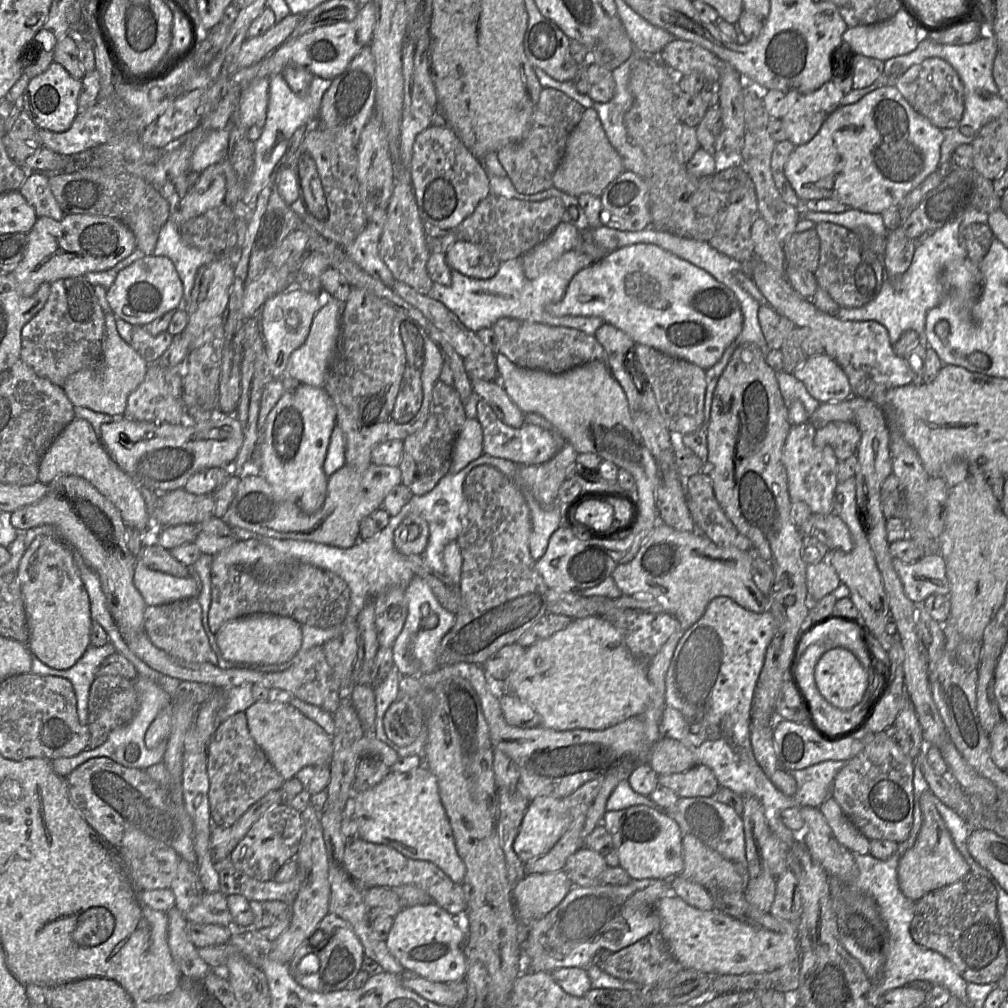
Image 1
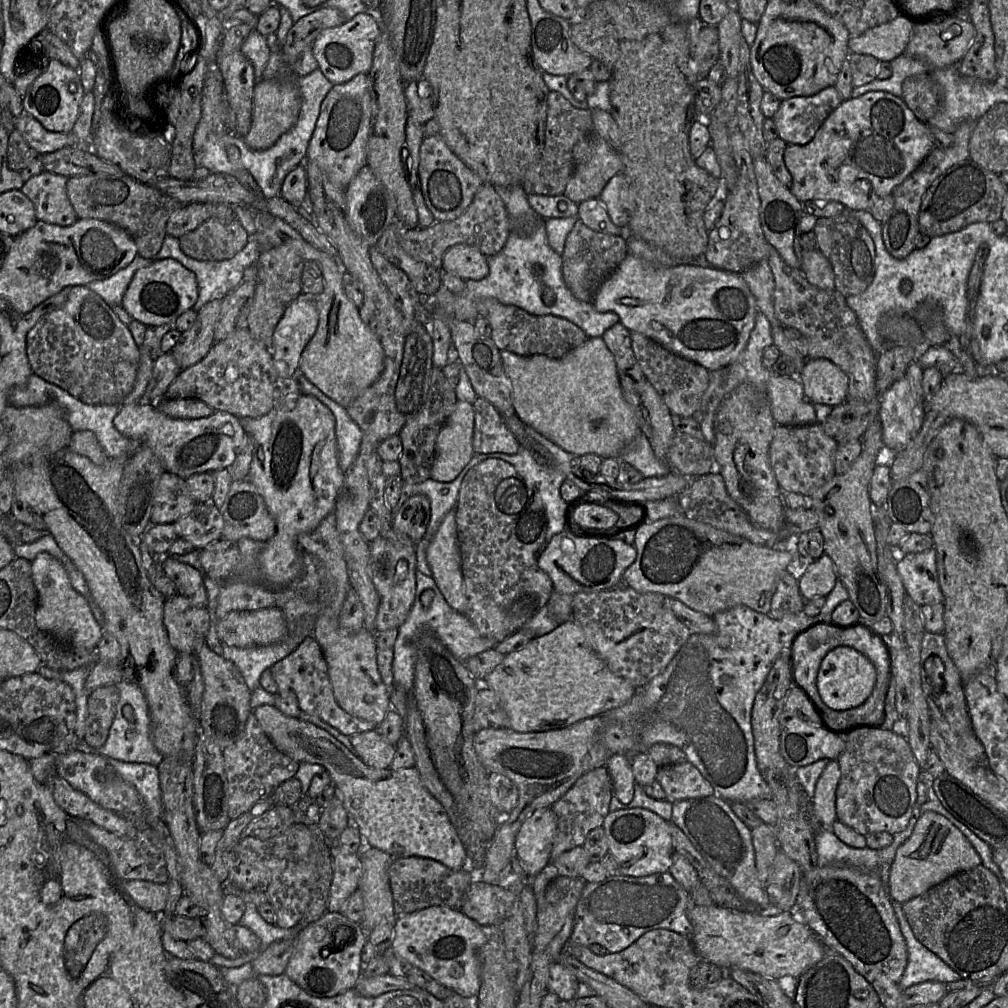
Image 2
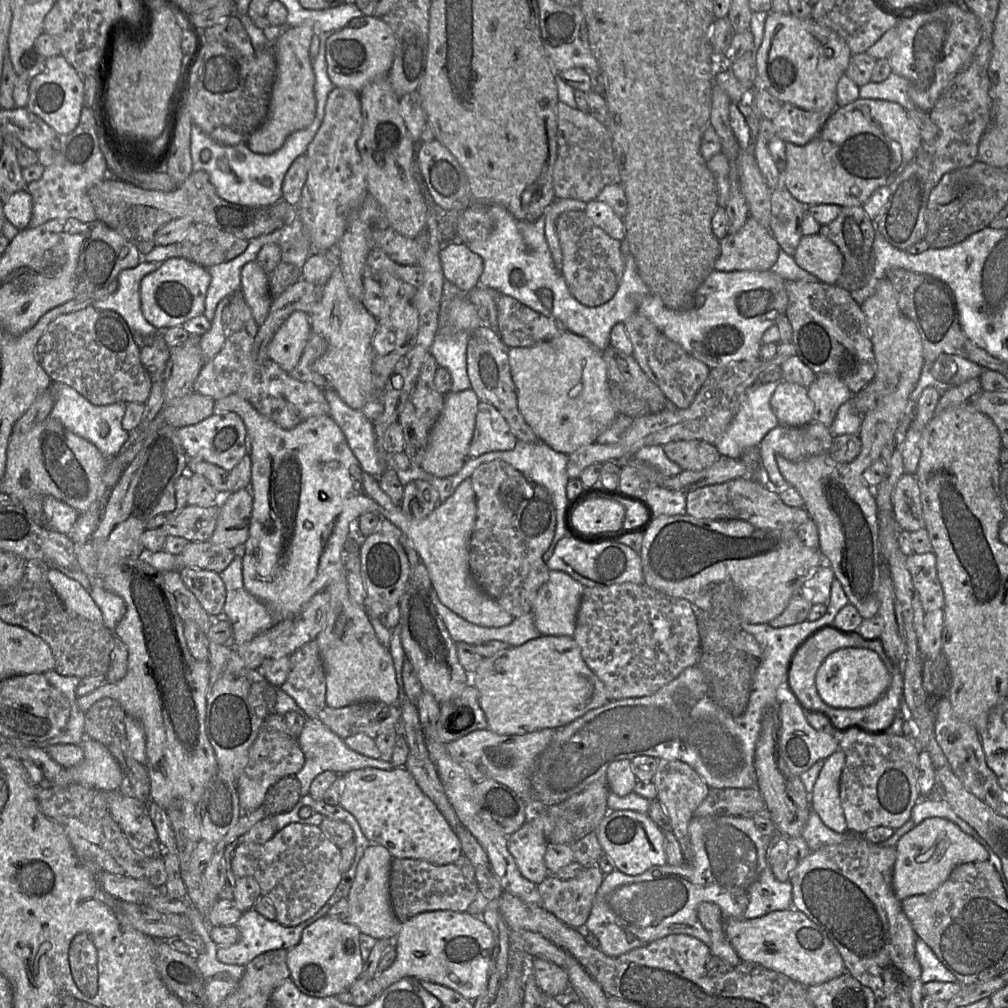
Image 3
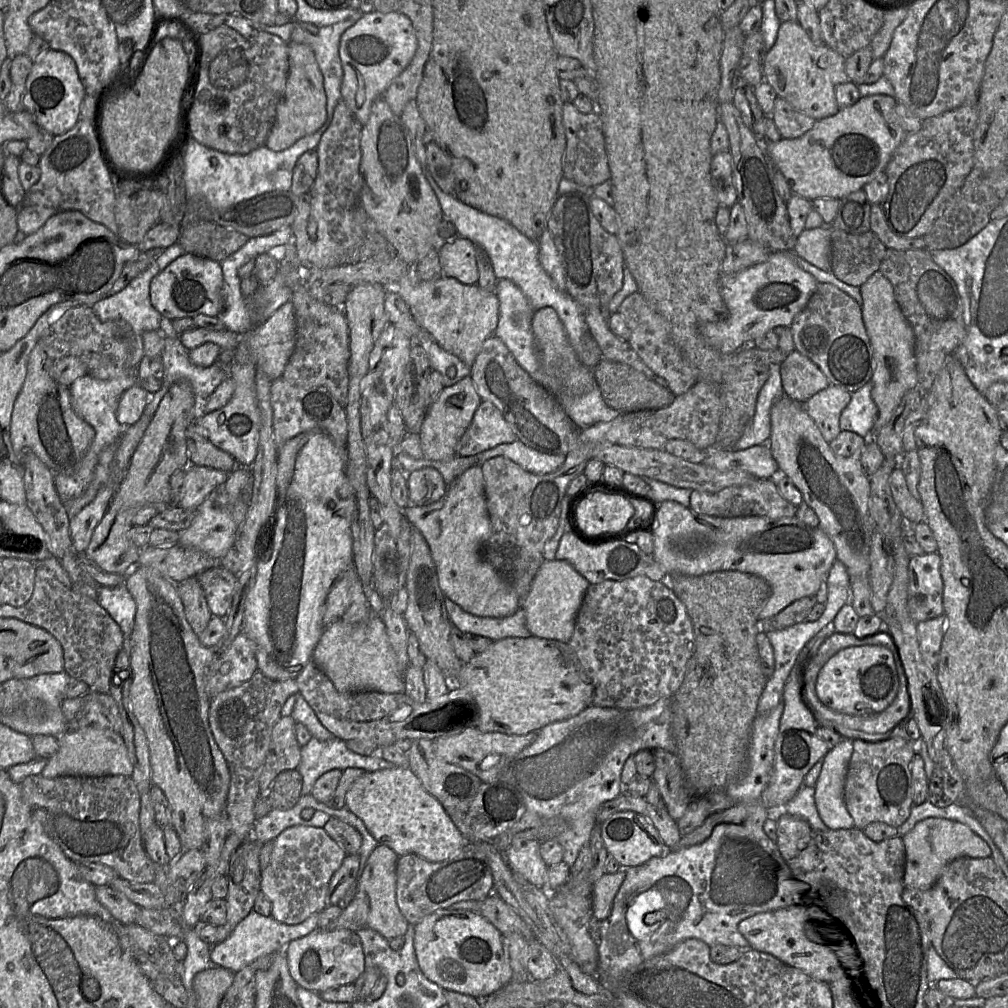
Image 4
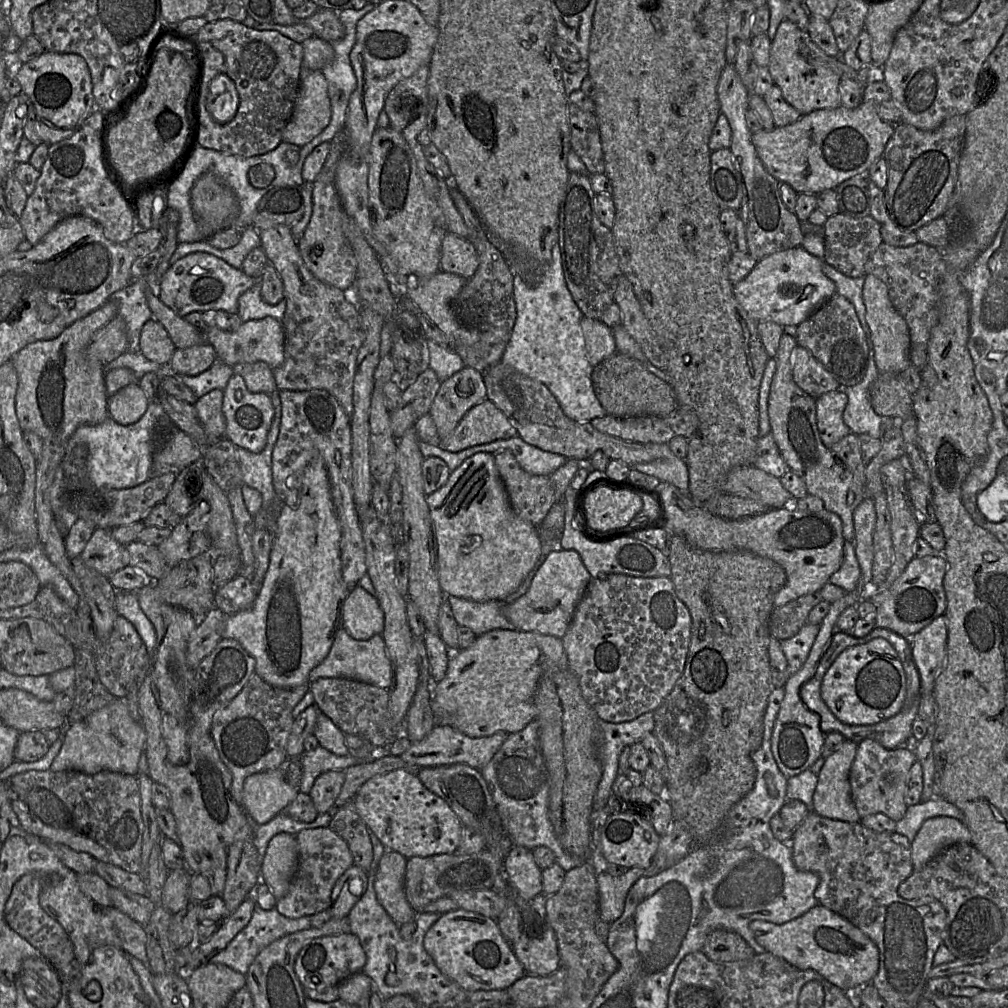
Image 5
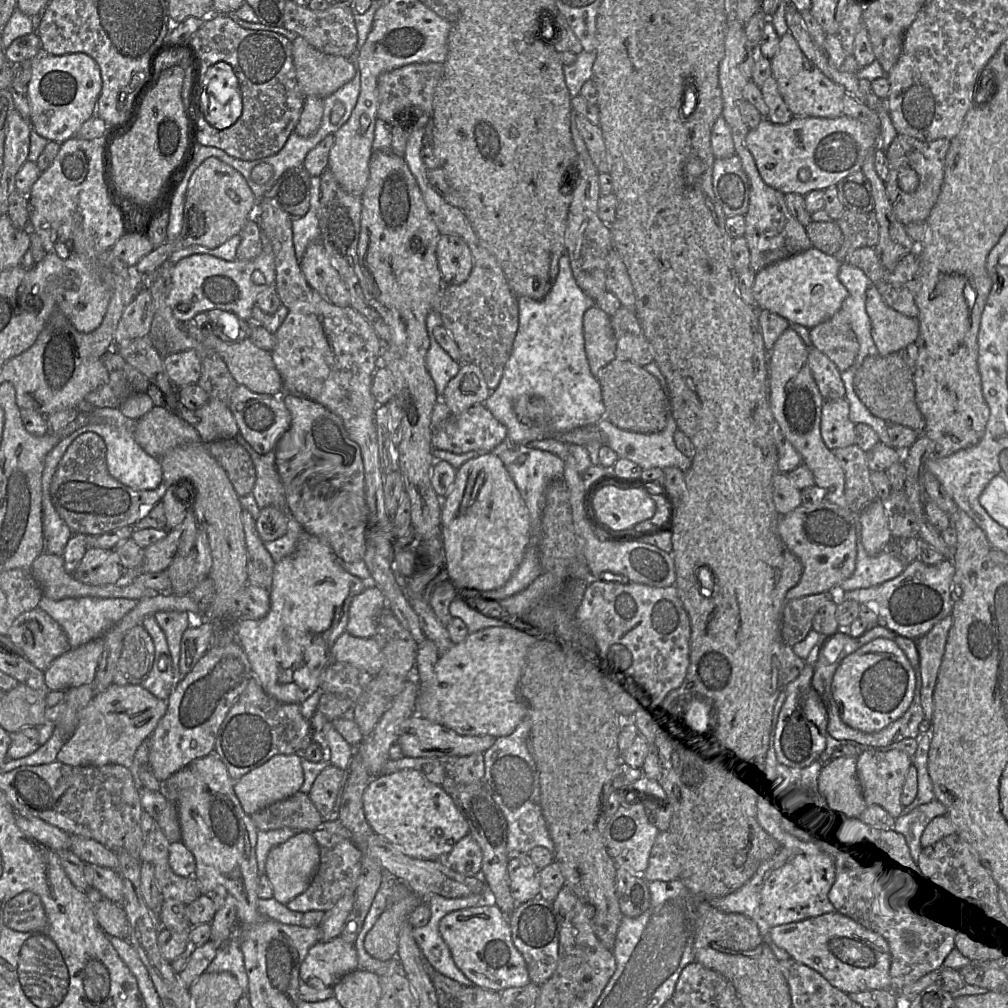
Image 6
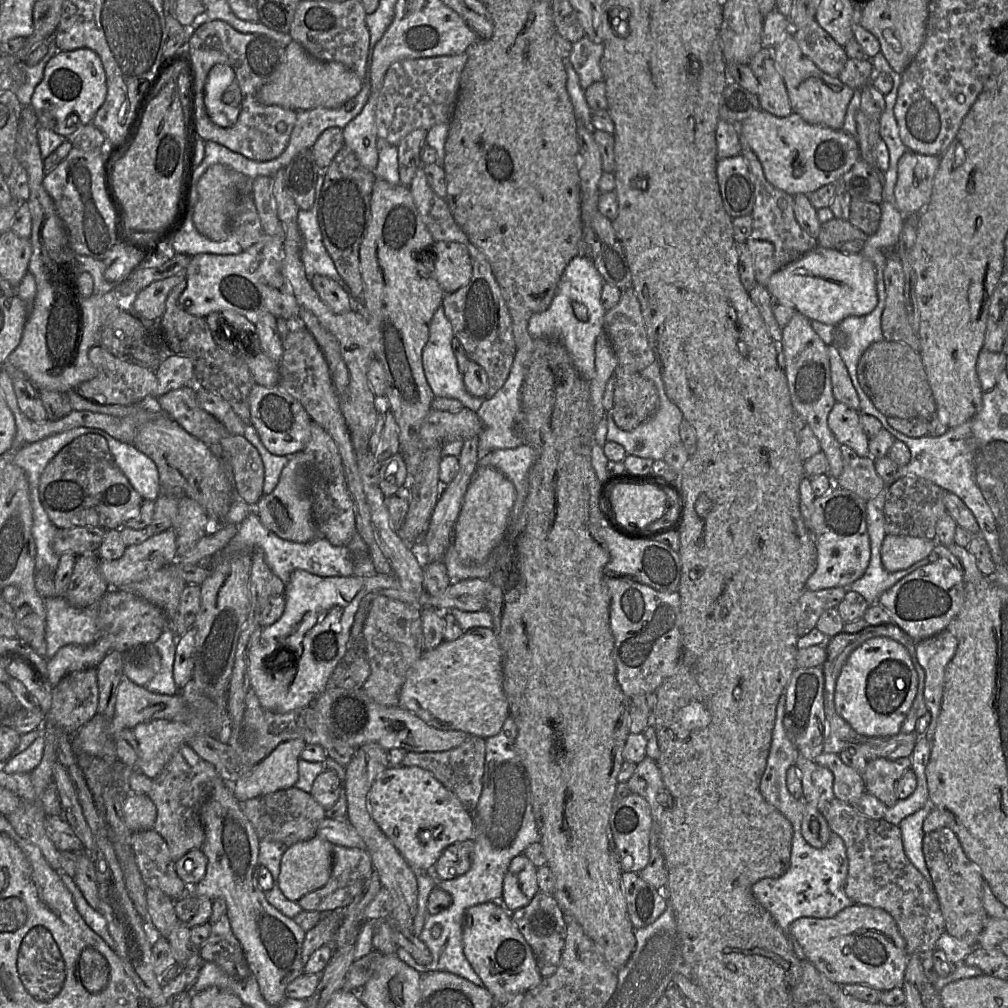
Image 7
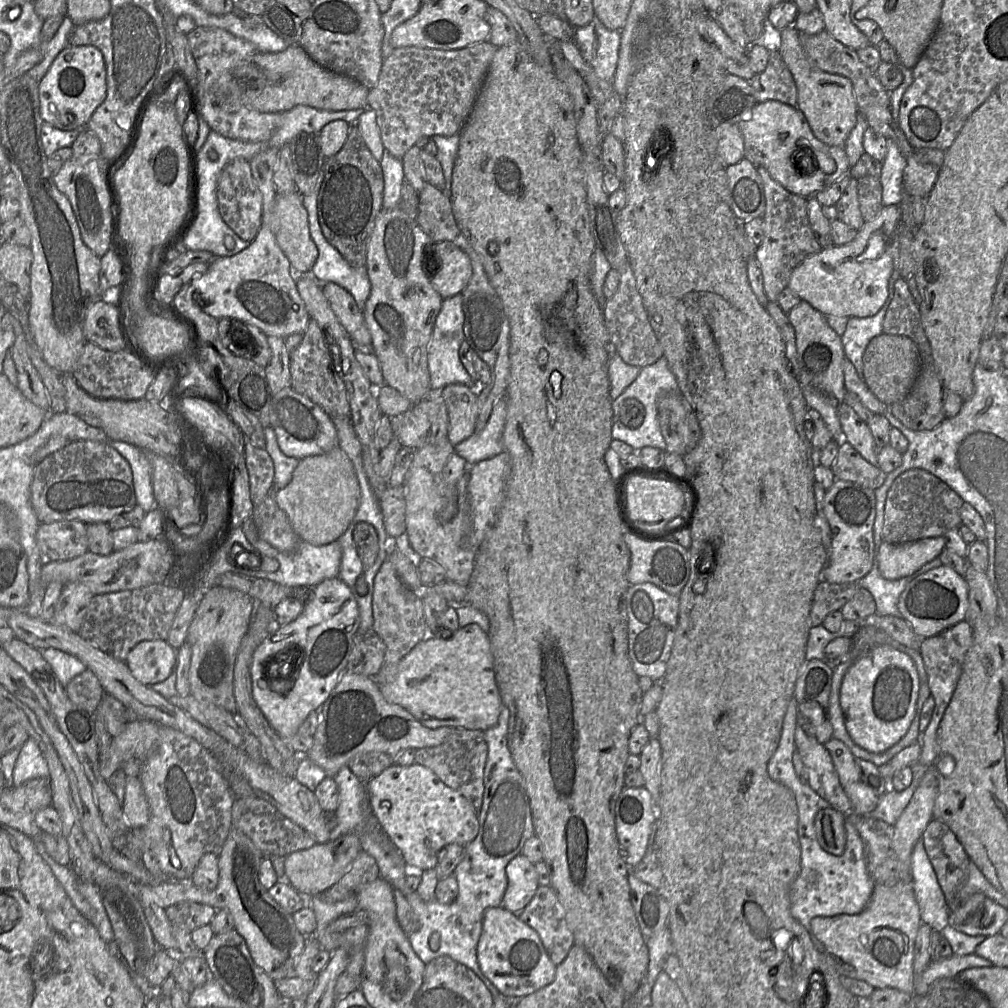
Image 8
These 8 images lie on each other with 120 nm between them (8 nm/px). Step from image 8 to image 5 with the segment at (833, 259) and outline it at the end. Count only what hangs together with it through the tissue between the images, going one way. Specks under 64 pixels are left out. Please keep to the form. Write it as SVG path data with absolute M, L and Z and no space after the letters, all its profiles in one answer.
M802 247L771 254L759 260L752 271L733 285L733 293L750 318L756 322L772 321L781 326L798 326L820 305L836 293L836 286L822 271L824 260L813 256Z

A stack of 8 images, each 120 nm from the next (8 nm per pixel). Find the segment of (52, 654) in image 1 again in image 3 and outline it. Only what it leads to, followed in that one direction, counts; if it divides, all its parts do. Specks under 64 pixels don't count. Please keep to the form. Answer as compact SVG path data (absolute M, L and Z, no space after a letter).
M53 566L49 567L48 580L69 611L92 622L103 623L101 611L80 583Z

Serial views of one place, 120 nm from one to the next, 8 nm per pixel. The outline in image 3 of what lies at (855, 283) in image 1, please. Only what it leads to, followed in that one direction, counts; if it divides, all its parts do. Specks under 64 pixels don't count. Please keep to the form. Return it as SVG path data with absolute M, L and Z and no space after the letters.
M863 206L842 207L839 215L832 222L821 226L819 233L832 241L841 251L843 274L869 275L870 278L874 264L873 243L876 228Z

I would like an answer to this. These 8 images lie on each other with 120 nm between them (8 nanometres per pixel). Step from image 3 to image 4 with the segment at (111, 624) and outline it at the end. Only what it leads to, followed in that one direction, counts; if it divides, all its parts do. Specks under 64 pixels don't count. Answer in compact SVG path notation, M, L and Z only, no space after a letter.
M125 585L98 587L95 599L120 626L124 639L129 639L135 625L137 606Z

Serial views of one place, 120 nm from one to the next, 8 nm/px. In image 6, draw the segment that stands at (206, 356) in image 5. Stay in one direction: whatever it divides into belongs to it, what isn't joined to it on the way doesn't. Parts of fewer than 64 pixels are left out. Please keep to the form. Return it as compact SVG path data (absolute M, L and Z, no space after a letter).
M195 350L176 352L164 357L169 379L176 387L197 383L202 365Z

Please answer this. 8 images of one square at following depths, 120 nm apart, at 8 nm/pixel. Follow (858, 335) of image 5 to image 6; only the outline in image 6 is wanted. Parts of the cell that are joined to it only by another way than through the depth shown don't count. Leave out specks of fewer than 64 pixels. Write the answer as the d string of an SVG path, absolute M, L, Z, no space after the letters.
M842 309L810 329L812 345L825 354L840 372L850 368L857 357L859 343L849 317Z

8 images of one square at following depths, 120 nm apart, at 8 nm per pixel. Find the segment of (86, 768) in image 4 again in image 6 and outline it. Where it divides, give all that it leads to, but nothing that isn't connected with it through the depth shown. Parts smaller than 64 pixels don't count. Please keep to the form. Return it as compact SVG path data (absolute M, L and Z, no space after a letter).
M111 684L106 690L96 693L82 710L75 731L58 752L56 760L73 766L119 764L129 768L138 747L152 734L166 711L167 701L155 697L140 684Z

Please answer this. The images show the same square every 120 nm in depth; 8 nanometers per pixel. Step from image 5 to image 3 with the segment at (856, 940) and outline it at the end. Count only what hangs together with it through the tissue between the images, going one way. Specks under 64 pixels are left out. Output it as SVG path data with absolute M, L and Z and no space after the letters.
M793 907L752 919L724 920L724 932L741 961L784 974L805 987L824 983L846 972L839 951L824 930Z

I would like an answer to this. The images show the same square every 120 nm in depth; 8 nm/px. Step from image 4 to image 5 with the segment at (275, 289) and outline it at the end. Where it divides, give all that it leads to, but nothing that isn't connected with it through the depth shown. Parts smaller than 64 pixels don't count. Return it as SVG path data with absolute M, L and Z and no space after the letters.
M258 282L238 298L237 314L242 322L263 319L265 317L273 317L281 321L286 311L286 300L283 298L277 304L268 304L262 299L260 290L261 285Z

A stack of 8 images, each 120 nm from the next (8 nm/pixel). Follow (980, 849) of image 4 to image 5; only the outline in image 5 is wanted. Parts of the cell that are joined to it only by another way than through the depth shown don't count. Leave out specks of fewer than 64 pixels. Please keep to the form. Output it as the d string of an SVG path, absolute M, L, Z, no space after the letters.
M949 816L929 818L911 842L913 871L921 869L944 848L971 842L971 833L963 821Z

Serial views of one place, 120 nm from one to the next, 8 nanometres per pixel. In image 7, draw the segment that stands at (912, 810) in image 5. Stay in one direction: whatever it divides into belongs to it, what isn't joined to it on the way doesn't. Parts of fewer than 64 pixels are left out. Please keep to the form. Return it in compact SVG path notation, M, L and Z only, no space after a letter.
M930 804L904 818L898 827L901 830L903 847L906 856L916 869L931 883L932 879L927 869L923 854L923 822L933 807Z

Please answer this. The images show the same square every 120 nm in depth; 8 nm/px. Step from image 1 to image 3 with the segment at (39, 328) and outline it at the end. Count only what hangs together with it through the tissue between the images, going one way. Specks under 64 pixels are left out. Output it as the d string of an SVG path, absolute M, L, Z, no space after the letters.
M88 306L54 319L38 340L35 355L53 383L68 385L92 404L101 406L116 402L146 402L152 380L141 363L140 351L141 348L135 343L131 330L121 315L111 310L99 310L94 306Z

